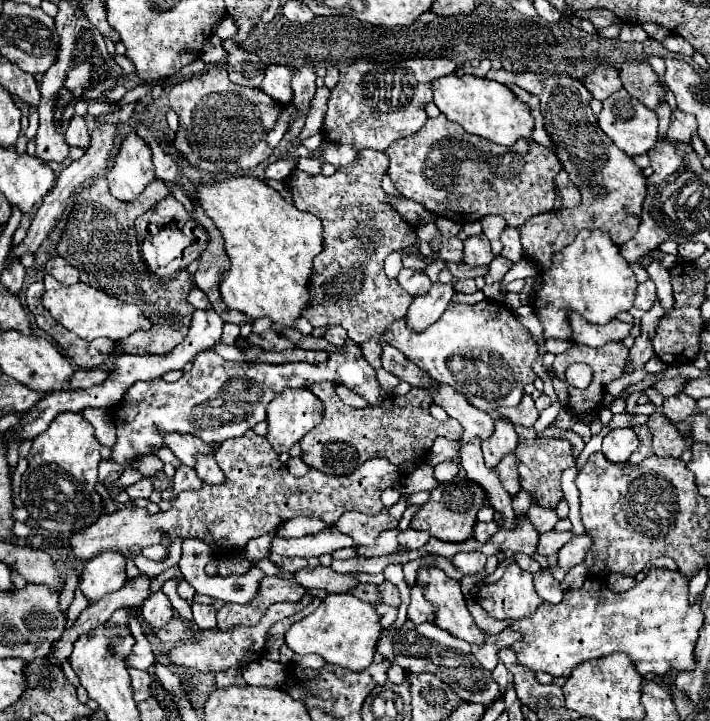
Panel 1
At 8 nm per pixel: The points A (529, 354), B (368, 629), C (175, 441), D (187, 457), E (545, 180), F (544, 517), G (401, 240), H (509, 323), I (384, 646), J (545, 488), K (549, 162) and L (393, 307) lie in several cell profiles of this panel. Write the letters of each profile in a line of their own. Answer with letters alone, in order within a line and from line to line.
A H
B
C D
E K
F
G L
I
J

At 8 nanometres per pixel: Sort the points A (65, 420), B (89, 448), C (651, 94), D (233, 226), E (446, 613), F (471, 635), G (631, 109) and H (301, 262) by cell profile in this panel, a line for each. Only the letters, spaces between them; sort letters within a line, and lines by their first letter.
A B
C
D H
E F
G

